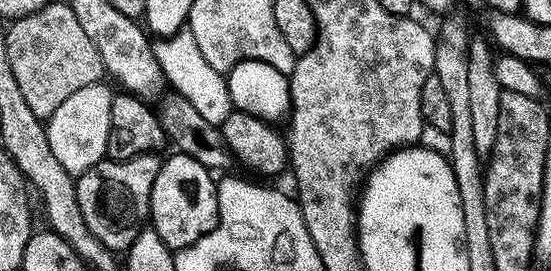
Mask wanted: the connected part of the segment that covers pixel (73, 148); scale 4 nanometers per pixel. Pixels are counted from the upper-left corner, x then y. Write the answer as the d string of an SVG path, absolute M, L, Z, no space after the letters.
M101 81L94 85L86 85L86 89L78 89L78 93L70 93L58 109L46 120L48 140L54 157L66 173L78 177L94 165L103 161L108 153L110 141L110 105L112 104L113 88L107 87L107 82Z

